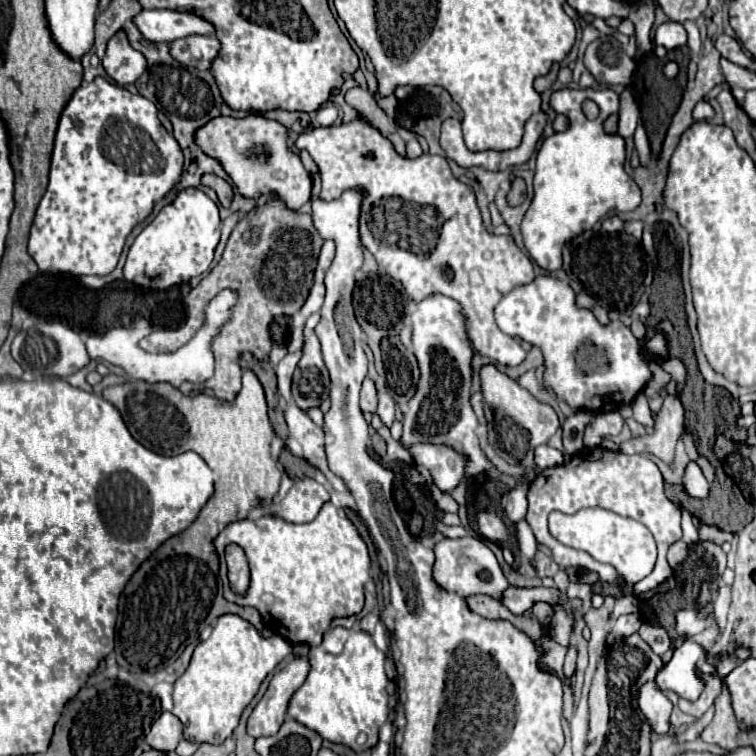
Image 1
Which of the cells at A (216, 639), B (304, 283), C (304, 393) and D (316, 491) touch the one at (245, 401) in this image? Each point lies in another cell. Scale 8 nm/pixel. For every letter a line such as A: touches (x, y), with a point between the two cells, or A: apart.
A: touches (247, 621)
B: touches (236, 394)
C: apart
D: touches (267, 500)

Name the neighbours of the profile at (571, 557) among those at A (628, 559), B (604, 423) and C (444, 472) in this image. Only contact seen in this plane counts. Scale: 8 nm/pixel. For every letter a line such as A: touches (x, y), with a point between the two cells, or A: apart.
A: touches (589, 553)
B: touches (592, 447)
C: apart

